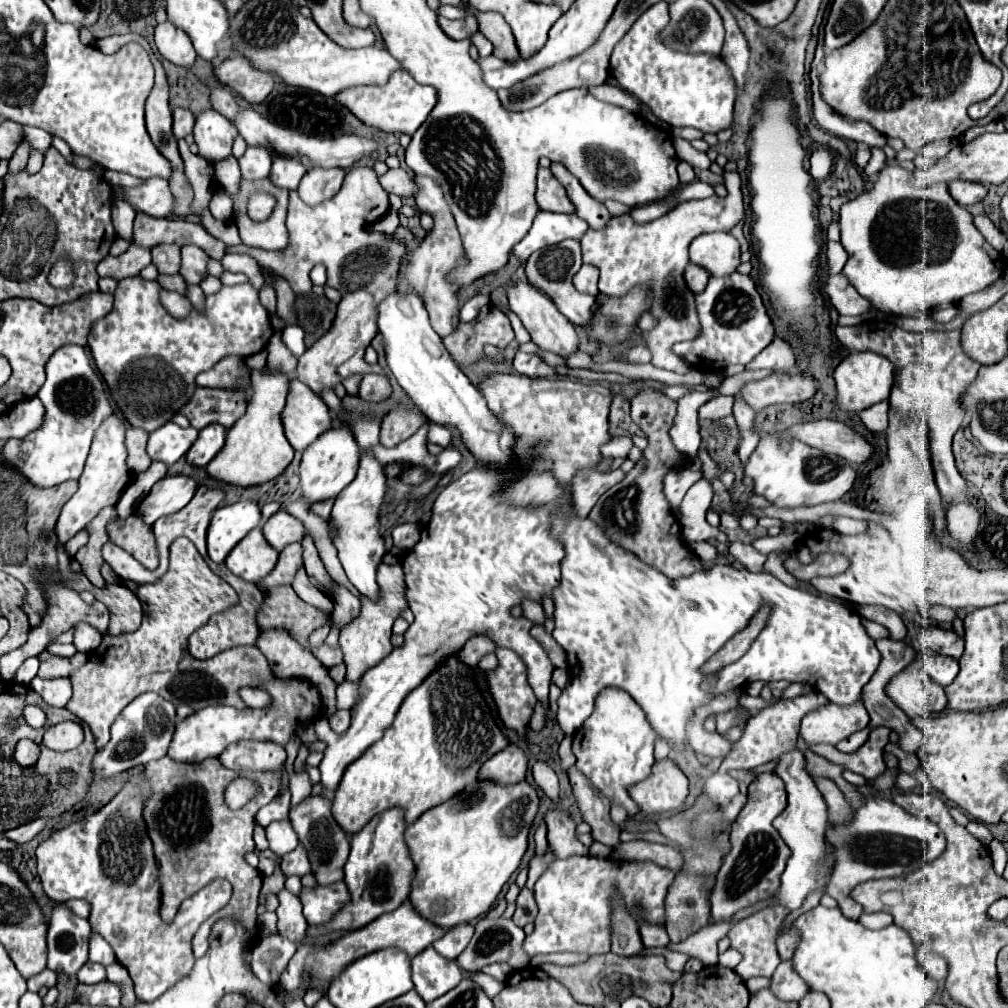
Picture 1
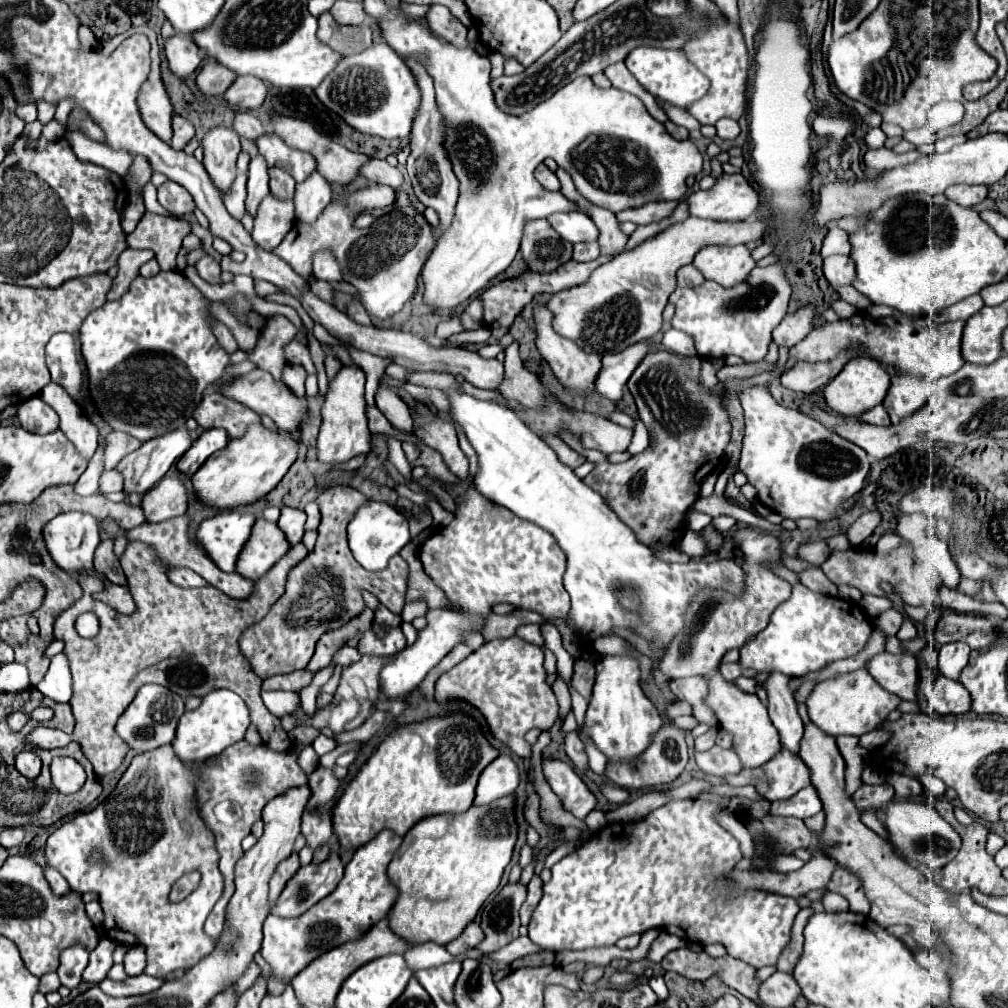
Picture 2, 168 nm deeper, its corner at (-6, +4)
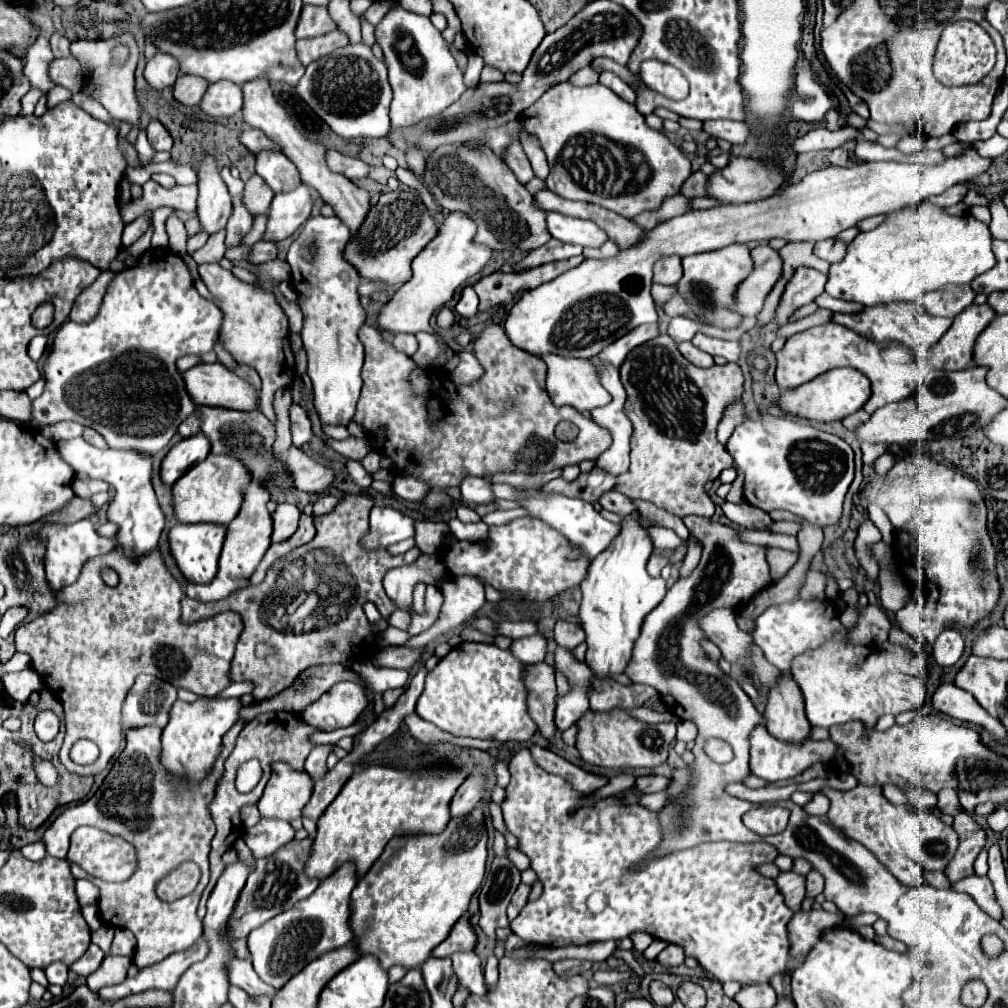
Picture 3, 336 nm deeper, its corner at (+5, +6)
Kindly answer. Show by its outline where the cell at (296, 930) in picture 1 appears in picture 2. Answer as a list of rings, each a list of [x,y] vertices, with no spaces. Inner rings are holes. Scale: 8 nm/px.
[[[290,854],[290,858],[280,862],[280,866],[276,868],[276,872],[272,876],[272,882],[270,882],[270,904],[272,906],[276,906],[276,900],[280,898],[280,892],[284,888],[284,884],[296,874],[298,868],[300,868],[298,854]]]

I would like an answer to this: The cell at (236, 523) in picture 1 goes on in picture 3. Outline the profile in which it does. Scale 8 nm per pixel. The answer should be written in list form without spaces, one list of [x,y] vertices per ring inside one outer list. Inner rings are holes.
[[[175,524],[169,530],[169,548],[177,568],[187,582],[209,584],[217,574],[217,560],[225,540],[225,526],[219,524]]]

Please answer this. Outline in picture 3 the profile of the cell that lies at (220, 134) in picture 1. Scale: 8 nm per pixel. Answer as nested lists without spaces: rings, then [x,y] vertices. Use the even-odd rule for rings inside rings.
[[[205,156],[199,174],[199,200],[197,200],[197,216],[201,230],[207,234],[215,234],[227,226],[229,214],[233,212],[231,196],[227,192],[225,182],[219,176],[219,168],[213,156]]]

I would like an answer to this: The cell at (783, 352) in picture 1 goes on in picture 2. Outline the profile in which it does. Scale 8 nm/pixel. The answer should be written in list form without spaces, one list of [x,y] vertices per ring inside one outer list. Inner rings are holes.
[[[804,306],[796,314],[786,316],[772,332],[776,346],[786,346],[792,348],[798,342],[802,342],[810,332],[812,332],[812,308]]]

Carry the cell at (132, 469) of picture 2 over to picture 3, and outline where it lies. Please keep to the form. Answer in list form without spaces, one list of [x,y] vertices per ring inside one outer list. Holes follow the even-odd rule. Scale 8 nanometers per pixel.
[[[83,438],[59,440],[57,450],[61,458],[75,470],[83,472],[89,478],[105,480],[115,488],[115,498],[107,508],[107,520],[117,526],[117,546],[123,550],[125,556],[131,560],[139,560],[145,554],[157,548],[159,534],[163,530],[163,512],[159,508],[155,490],[151,486],[151,456],[143,456],[139,452],[125,452],[125,450],[99,450],[87,444]]]

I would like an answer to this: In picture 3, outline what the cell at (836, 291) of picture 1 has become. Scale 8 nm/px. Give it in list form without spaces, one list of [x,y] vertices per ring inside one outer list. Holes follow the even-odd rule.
[[[827,238],[827,240],[819,240],[815,242],[815,256],[819,258],[825,258],[827,262],[839,262],[843,260],[845,256],[845,250],[847,250],[847,242],[843,240],[833,240],[833,238]]]

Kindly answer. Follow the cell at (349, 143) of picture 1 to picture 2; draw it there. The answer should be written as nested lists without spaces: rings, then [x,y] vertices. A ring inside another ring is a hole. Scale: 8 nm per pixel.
[[[266,132],[264,136],[258,136],[254,142],[258,146],[258,152],[266,158],[268,166],[280,166],[288,170],[296,182],[306,180],[316,170],[316,160],[312,154],[290,148],[274,132]]]

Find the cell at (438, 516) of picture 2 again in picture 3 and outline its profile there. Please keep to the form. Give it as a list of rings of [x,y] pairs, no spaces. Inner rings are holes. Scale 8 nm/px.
[[[451,520],[449,522],[451,526],[451,532],[459,538],[459,540],[467,540],[467,542],[481,542],[487,538],[487,530],[489,526],[485,522],[479,522],[479,524],[463,524],[461,520]]]

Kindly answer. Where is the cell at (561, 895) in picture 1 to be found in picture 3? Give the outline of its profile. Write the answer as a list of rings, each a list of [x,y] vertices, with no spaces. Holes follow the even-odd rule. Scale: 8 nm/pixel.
[[[529,748],[519,750],[511,758],[509,772],[511,780],[505,788],[505,800],[501,802],[503,822],[507,832],[517,836],[517,848],[529,856],[531,868],[543,884],[539,900],[527,904],[517,916],[517,924],[511,924],[513,934],[525,942],[569,946],[597,940],[621,940],[633,932],[645,932],[667,944],[681,946],[685,956],[695,958],[717,982],[735,980],[741,986],[769,982],[773,974],[787,974],[805,962],[805,956],[791,956],[787,926],[793,912],[785,906],[775,880],[757,872],[757,866],[773,862],[779,856],[775,846],[765,842],[705,842],[689,850],[655,858],[643,870],[631,870],[633,864],[643,860],[659,844],[659,824],[651,810],[641,804],[621,804],[617,794],[575,808],[583,794],[577,794],[563,778],[541,770],[533,762]]]

